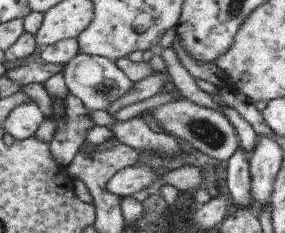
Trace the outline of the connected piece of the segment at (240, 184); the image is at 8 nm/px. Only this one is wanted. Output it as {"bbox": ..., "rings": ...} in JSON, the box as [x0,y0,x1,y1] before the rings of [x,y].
{"bbox":[226,146,252,209],"rings":[[[242,146],[227,161],[226,183],[228,191],[232,194],[233,201],[238,207],[252,209],[251,194],[251,163],[248,160],[247,149]]]}

